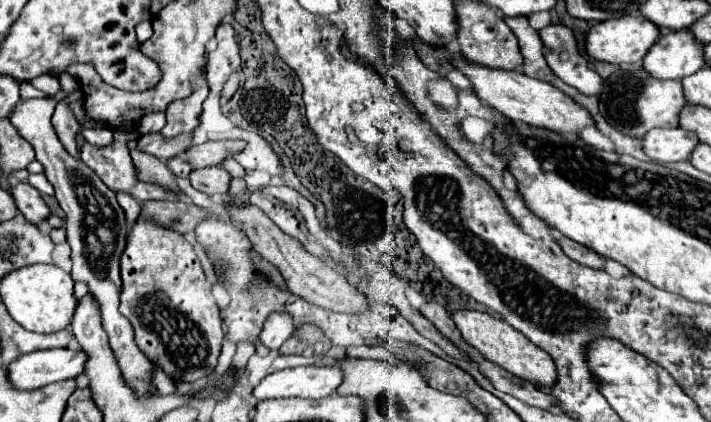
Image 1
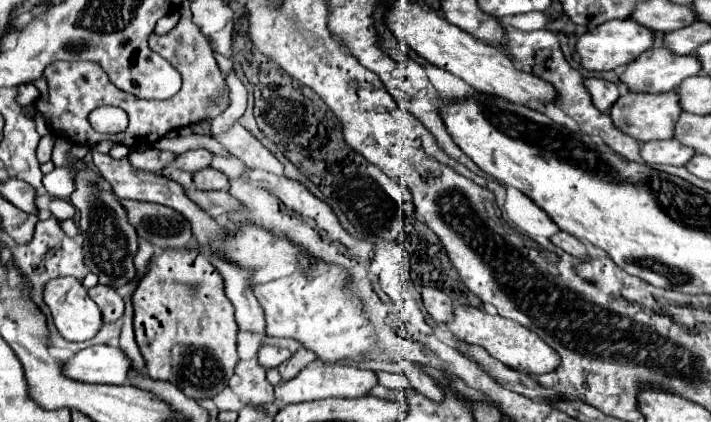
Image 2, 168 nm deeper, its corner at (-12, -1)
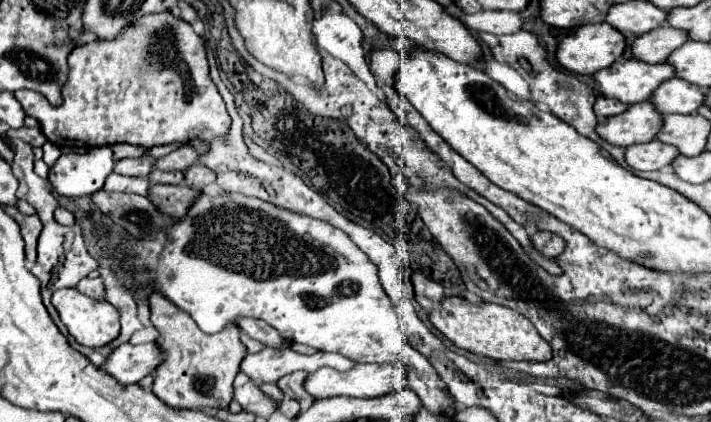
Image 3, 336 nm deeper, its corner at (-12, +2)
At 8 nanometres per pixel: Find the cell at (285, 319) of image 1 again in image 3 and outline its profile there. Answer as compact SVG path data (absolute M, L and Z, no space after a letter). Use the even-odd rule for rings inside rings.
M264 348L256 354L248 354L240 370L246 372L254 382L278 382L280 376L286 376L294 370L306 370L316 372L318 368L328 366L338 372L344 372L352 366L356 366L354 360L348 360L338 353L316 352L308 355L298 354L292 348Z

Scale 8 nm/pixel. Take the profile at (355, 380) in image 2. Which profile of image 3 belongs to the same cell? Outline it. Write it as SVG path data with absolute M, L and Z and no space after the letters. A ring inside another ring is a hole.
M356 364L348 372L338 372L332 368L320 368L304 380L304 390L312 398L330 398L330 396L352 396L352 398L376 398L392 392L394 388L404 388L406 370L402 364ZM396 380L396 386L394 386Z

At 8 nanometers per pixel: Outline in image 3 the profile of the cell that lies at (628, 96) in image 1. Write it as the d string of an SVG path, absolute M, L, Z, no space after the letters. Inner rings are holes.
M646 100L630 104L626 112L608 116L604 118L604 122L600 120L596 132L610 144L626 148L632 144L650 142L660 132L660 126L662 126L662 114L650 100Z

